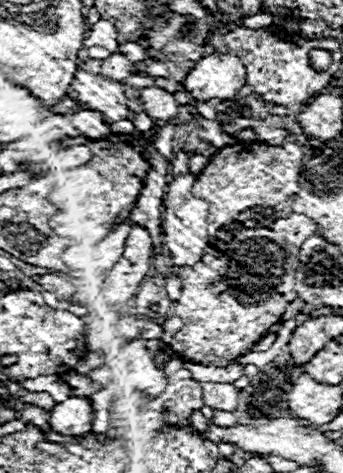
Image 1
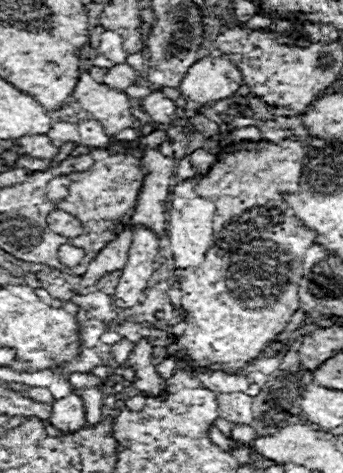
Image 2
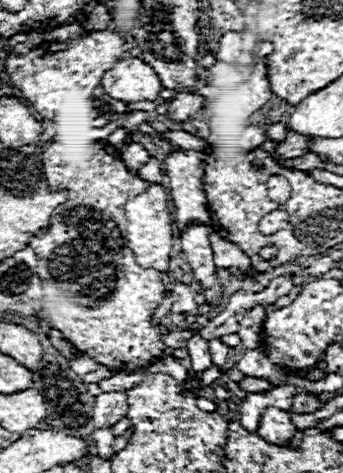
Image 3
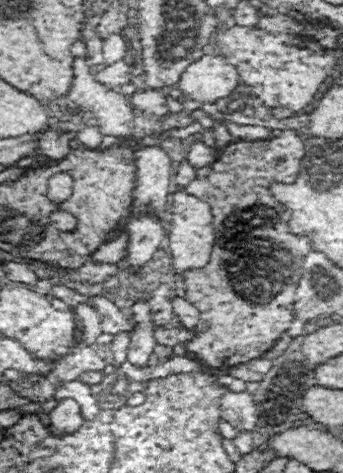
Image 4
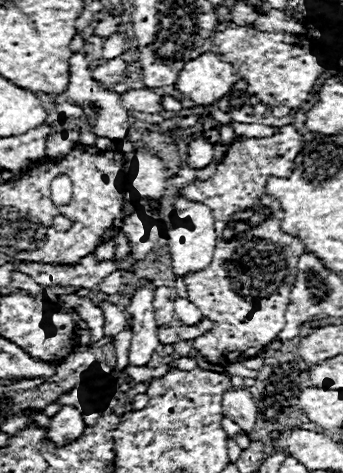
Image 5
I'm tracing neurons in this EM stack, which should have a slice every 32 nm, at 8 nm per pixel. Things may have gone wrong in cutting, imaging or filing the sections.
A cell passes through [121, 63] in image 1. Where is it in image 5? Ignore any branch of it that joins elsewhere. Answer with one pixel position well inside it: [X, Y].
[116, 71]

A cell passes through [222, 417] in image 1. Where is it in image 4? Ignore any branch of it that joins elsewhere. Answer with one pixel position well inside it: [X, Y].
[245, 443]

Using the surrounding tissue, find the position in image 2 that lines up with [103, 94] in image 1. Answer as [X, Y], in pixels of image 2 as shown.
[108, 104]

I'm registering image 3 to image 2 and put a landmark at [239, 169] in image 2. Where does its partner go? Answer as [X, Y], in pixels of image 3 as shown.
[99, 168]

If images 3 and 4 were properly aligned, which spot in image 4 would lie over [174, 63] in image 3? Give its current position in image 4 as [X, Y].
[167, 62]

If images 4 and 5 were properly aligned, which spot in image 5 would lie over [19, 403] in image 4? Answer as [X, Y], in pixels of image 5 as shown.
[20, 408]

